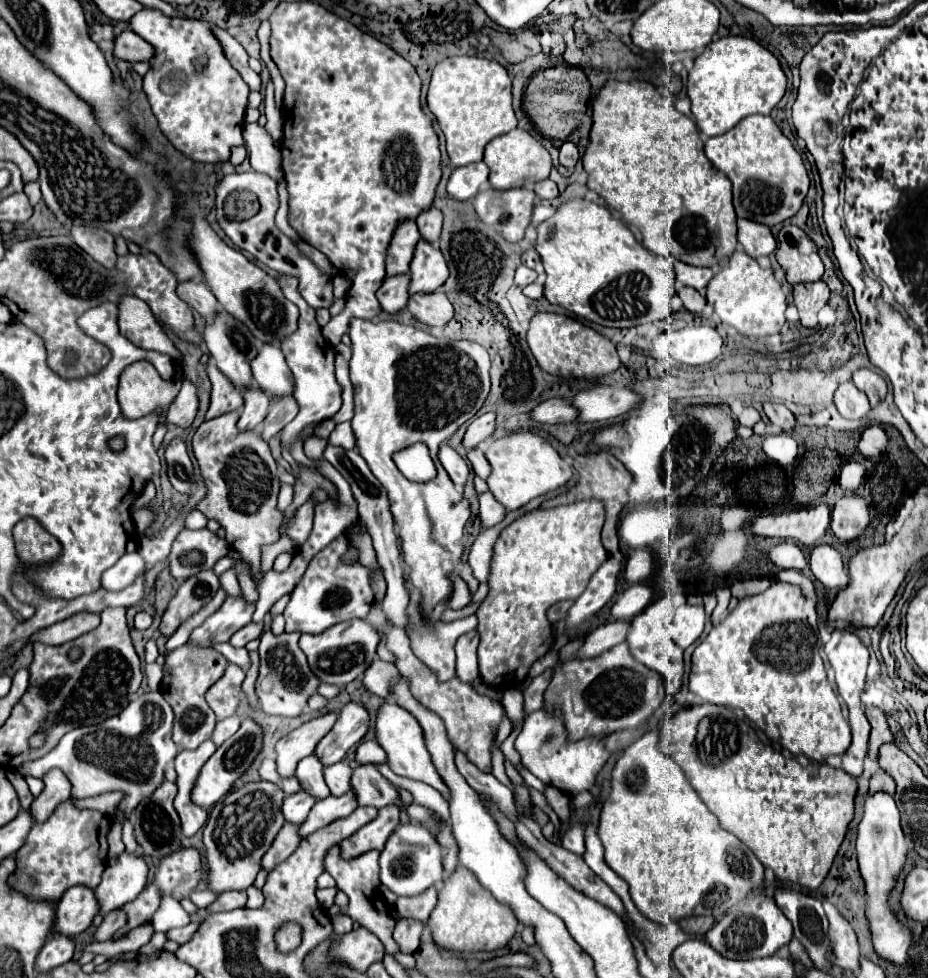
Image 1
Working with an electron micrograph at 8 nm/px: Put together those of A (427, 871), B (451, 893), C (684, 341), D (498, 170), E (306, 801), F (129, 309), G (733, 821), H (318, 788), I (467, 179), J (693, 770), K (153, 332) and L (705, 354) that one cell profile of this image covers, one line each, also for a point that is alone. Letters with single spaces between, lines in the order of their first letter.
A
B
C L
D
E
F K
G J
H
I

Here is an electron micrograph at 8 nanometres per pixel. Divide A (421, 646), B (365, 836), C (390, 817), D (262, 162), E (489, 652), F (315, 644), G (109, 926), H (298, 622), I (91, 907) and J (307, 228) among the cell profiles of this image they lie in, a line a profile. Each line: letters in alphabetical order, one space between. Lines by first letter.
A
B C
D
E
F
G
H
I
J

